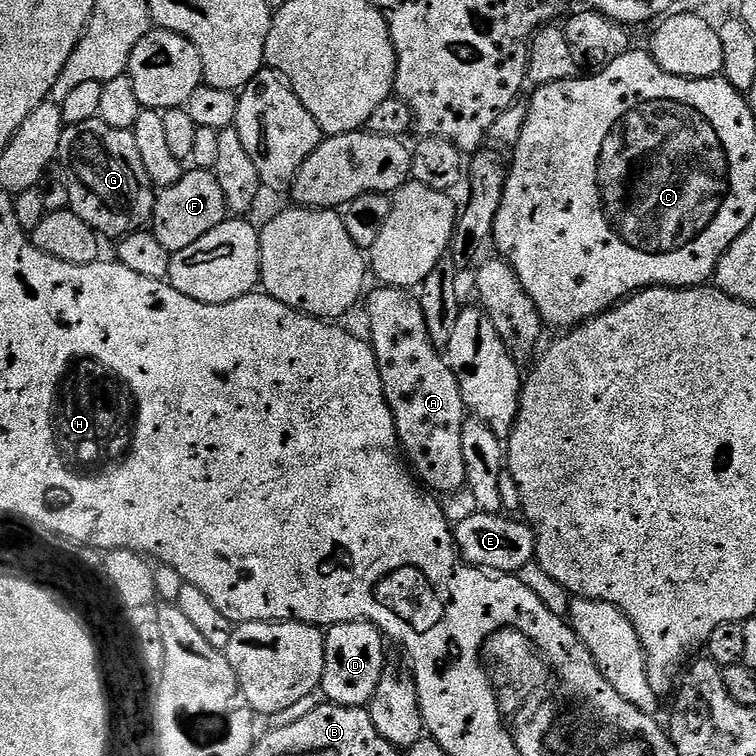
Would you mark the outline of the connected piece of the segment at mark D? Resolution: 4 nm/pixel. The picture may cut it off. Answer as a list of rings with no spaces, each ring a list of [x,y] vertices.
[[[365,620],[333,624],[325,631],[323,682],[320,690],[332,704],[347,708],[365,707],[372,700],[382,676],[386,638],[380,628]]]

